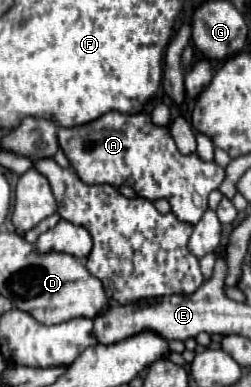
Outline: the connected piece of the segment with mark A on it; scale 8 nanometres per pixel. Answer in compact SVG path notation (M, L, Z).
M110 111L102 117L98 117L96 121L80 125L80 127L70 127L70 129L60 127L58 141L60 141L62 151L70 159L74 171L78 173L78 177L84 183L108 183L108 185L118 187L118 179L120 179L124 185L132 187L140 197L144 197L148 201L168 199L172 213L180 221L190 223L190 225L196 225L200 221L200 217L208 209L210 191L218 189L220 183L226 179L226 169L220 167L216 161L204 161L198 157L198 153L190 153L190 155L180 153L174 139L172 139L170 127L154 125L150 115L146 115L146 113L126 115L126 113Z

